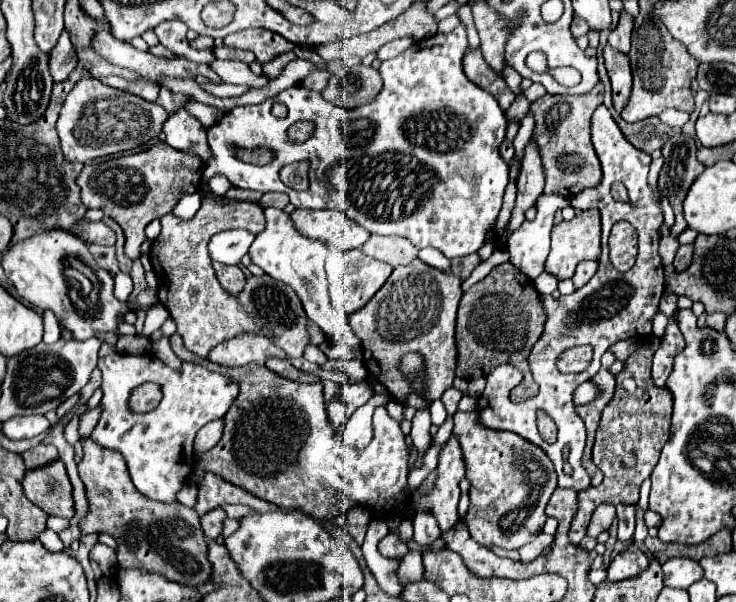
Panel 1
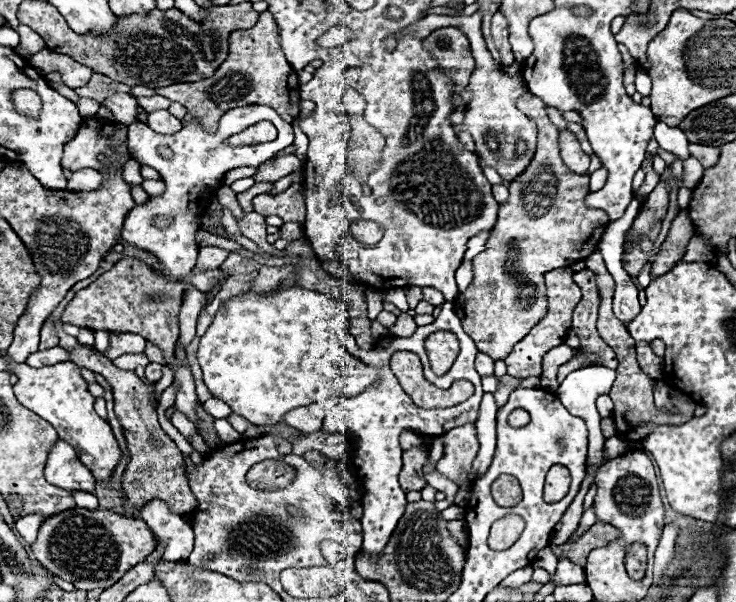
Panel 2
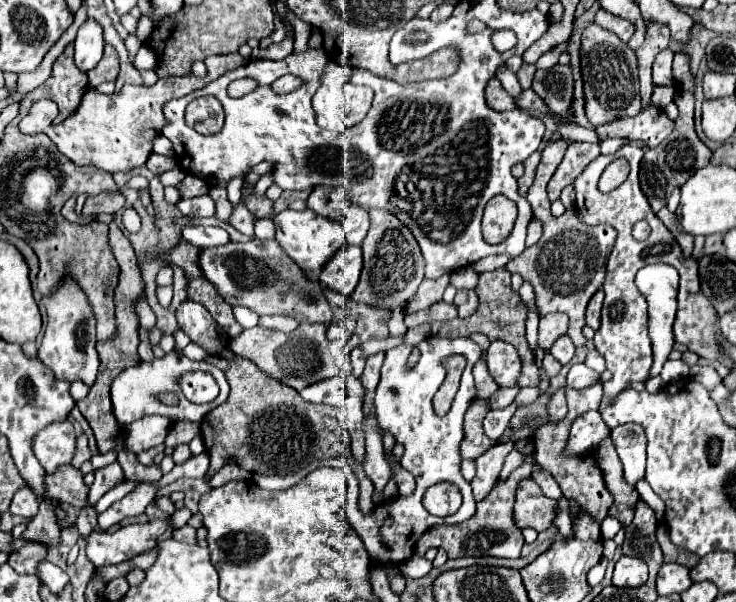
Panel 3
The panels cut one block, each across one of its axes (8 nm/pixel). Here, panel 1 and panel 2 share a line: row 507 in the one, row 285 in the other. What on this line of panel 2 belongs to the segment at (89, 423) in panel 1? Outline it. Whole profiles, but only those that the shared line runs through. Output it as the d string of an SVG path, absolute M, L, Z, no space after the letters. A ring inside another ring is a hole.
M122 258L112 266L112 270L104 272L94 284L72 298L60 322L90 330L140 334L162 350L166 364L176 364L174 346L180 336L178 312L184 290L186 282L168 282L152 266L146 266L140 260Z

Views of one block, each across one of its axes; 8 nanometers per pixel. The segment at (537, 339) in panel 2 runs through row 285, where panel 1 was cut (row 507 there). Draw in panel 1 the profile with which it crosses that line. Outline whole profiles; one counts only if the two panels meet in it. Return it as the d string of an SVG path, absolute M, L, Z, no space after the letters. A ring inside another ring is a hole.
M556 488L548 506L546 506L546 514L554 516L556 520L572 520L576 506L578 506L578 500L576 500L574 490Z

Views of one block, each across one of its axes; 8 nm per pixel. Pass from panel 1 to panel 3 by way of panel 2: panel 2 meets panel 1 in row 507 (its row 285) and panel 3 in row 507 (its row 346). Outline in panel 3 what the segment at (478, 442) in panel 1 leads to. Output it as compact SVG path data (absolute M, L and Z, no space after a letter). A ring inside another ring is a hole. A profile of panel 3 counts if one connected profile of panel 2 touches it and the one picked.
M524 456L522 466L518 466L508 480L496 482L494 490L478 504L476 514L454 526L436 526L434 530L428 530L422 534L416 546L416 554L424 556L428 548L444 548L448 558L462 558L462 556L498 556L498 558L520 558L520 550L524 546L522 530L516 530L514 518L512 518L512 508L514 508L514 488L522 478L528 478L532 474L534 466L534 456Z

